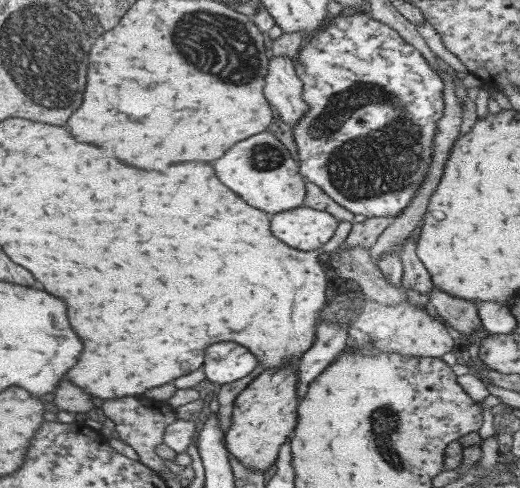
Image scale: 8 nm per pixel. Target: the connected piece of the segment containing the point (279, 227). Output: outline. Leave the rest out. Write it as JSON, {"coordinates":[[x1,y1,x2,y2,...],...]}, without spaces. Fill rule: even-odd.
{"coordinates":[[306,205,273,214,274,235,286,245,302,251,316,251,326,245,338,229,339,219,328,211]]}

